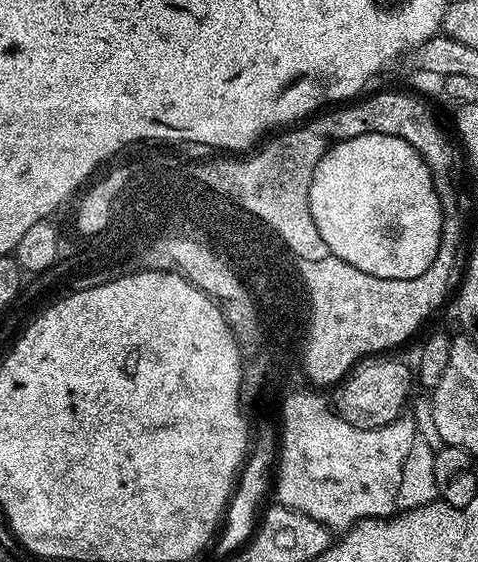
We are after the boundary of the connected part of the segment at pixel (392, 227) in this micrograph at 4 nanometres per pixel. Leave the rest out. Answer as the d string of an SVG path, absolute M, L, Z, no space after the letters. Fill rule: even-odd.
M366 133L362 136L350 137L348 140L333 142L329 150L325 153L317 168L314 169L313 179L310 181L309 189L310 214L317 226L318 233L321 234L321 241L329 256L335 257L342 262L349 262L354 269L362 270L364 273L372 274L380 278L410 278L418 277L430 269L430 261L440 248L440 238L442 237L442 209L440 208L440 193L434 185L430 169L426 161L414 149L414 145L408 144L402 137L387 136L386 133Z

